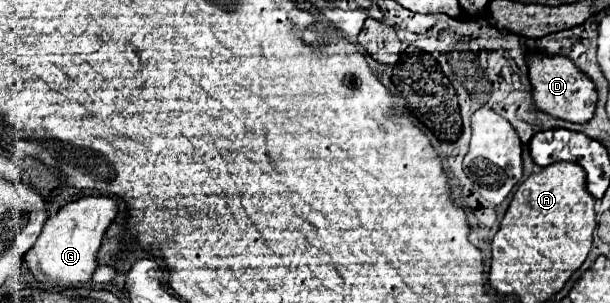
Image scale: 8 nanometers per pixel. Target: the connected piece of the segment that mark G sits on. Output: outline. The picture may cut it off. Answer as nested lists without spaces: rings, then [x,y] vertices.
[[[81,197],[63,205],[55,217],[49,217],[43,225],[35,245],[25,253],[25,263],[39,283],[51,283],[47,287],[81,287],[87,283],[97,267],[97,251],[101,239],[117,215],[117,201],[111,197]]]

